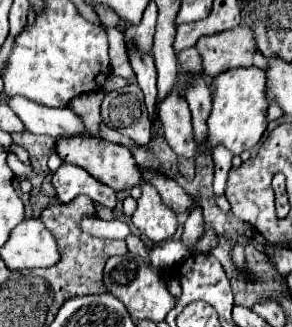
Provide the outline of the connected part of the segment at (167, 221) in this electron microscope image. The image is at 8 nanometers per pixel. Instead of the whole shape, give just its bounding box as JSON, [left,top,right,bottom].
[132,183,178,245]

